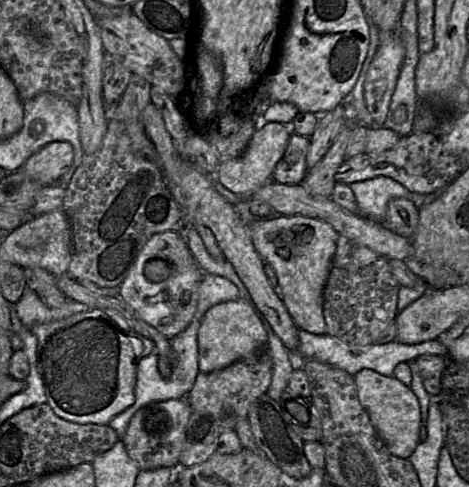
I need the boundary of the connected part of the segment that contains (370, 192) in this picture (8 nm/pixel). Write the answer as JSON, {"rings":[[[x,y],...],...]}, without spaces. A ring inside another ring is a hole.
{"rings":[[[385,176],[349,184],[362,216],[382,223],[387,204],[393,198],[404,198],[420,208],[436,199],[439,192],[420,194],[409,191],[399,182]]]}

